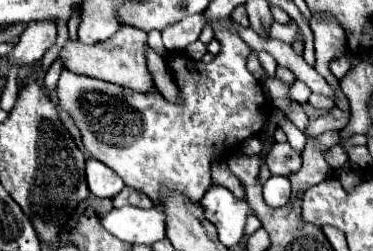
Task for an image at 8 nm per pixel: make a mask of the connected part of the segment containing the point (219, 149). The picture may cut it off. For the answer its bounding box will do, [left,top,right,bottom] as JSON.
[57,27,269,203]

